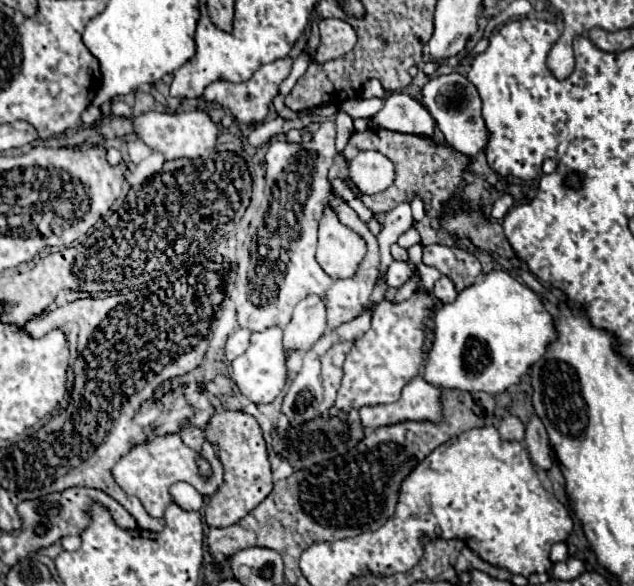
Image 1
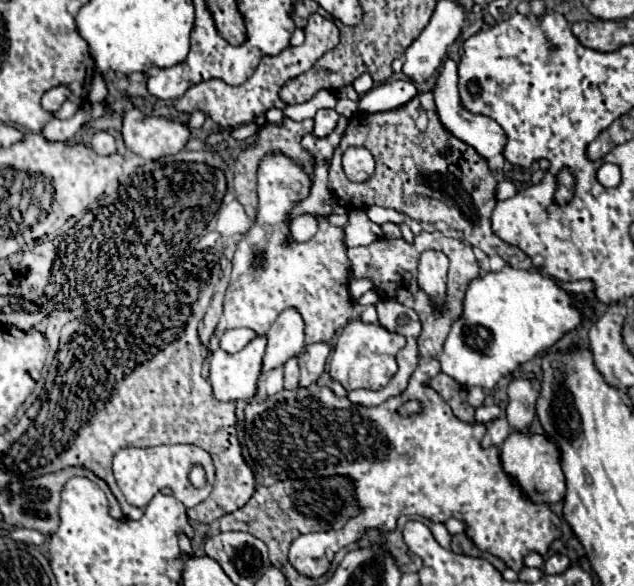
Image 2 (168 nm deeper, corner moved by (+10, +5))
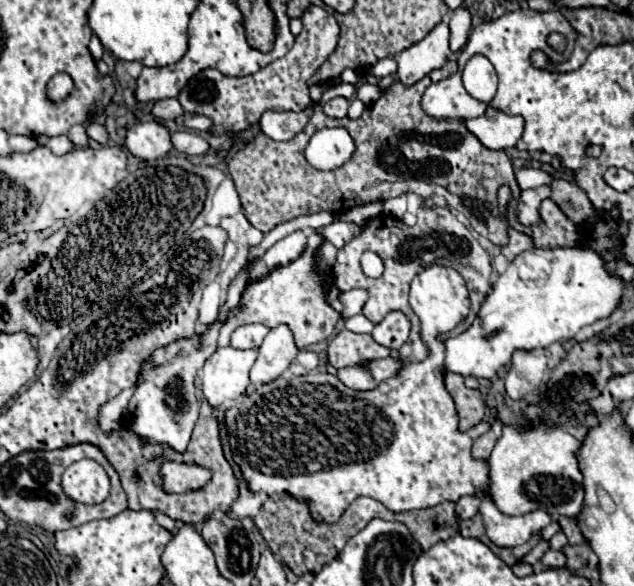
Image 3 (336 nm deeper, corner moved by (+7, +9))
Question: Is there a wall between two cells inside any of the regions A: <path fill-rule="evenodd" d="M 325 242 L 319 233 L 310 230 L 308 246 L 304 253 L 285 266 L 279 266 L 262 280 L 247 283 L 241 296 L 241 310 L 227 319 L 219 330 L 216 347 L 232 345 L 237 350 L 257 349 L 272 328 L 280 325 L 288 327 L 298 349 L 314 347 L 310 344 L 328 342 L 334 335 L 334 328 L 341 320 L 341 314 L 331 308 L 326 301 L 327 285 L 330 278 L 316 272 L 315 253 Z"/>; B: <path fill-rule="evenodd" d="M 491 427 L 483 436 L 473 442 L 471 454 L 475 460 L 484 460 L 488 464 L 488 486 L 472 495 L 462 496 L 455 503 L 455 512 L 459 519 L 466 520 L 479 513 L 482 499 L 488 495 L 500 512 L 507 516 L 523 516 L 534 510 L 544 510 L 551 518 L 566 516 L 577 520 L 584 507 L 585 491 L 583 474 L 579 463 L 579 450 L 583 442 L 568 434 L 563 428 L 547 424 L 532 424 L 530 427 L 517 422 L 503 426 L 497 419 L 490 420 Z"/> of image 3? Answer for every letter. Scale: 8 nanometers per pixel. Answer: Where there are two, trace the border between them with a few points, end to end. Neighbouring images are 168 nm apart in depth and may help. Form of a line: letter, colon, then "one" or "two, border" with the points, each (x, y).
A: two, border (271, 328), (256, 322), (244, 323), (230, 335), (231, 344)
B: two, border (503, 426), (487, 457), (487, 461)

